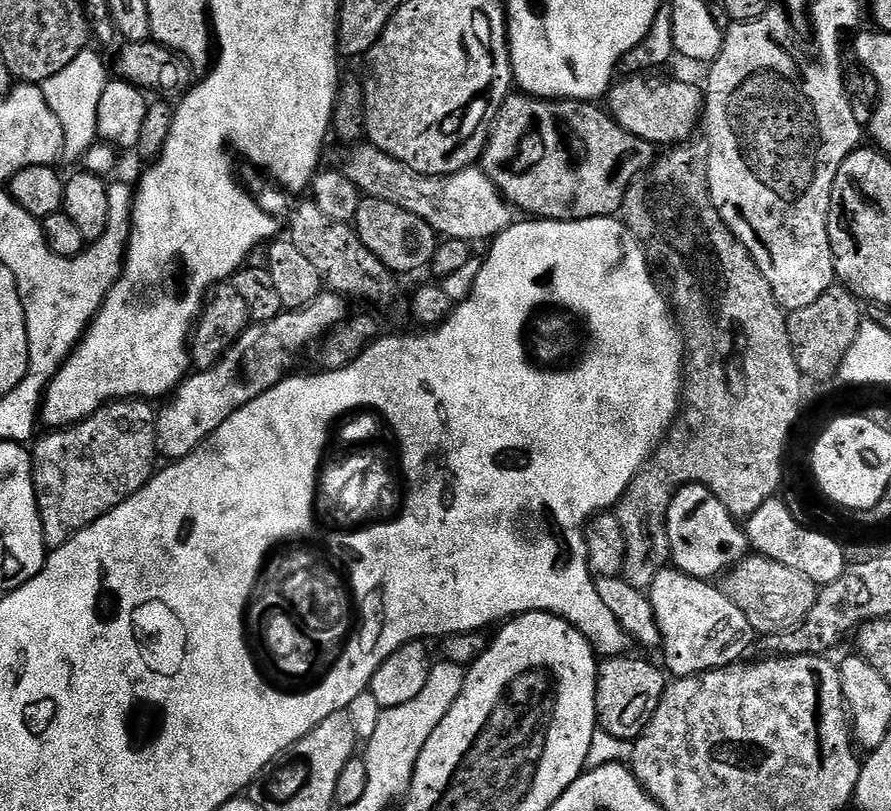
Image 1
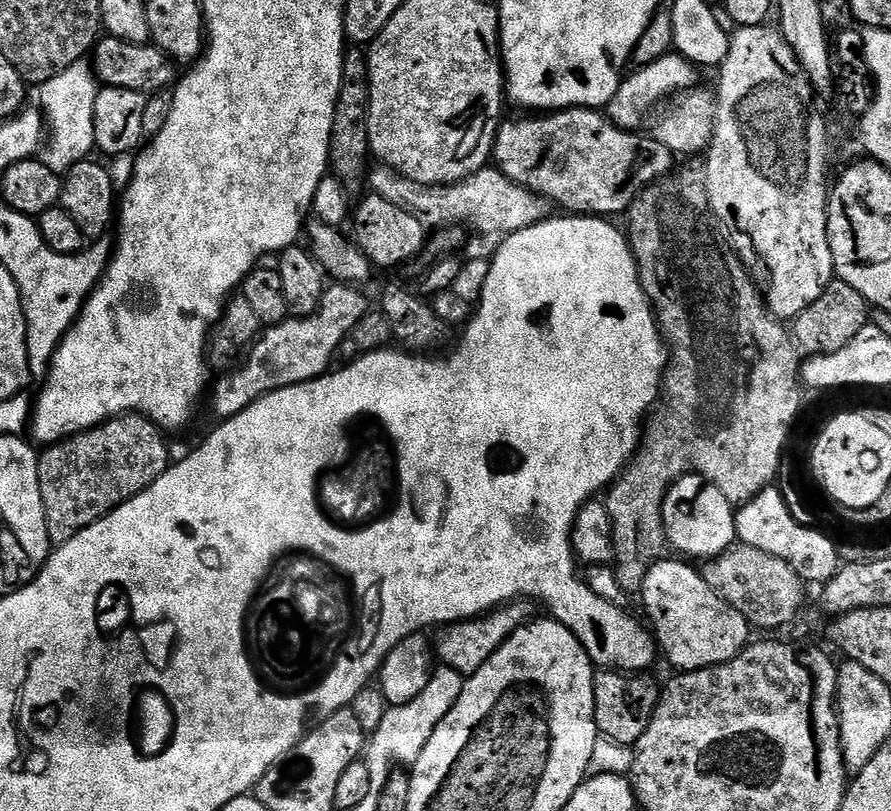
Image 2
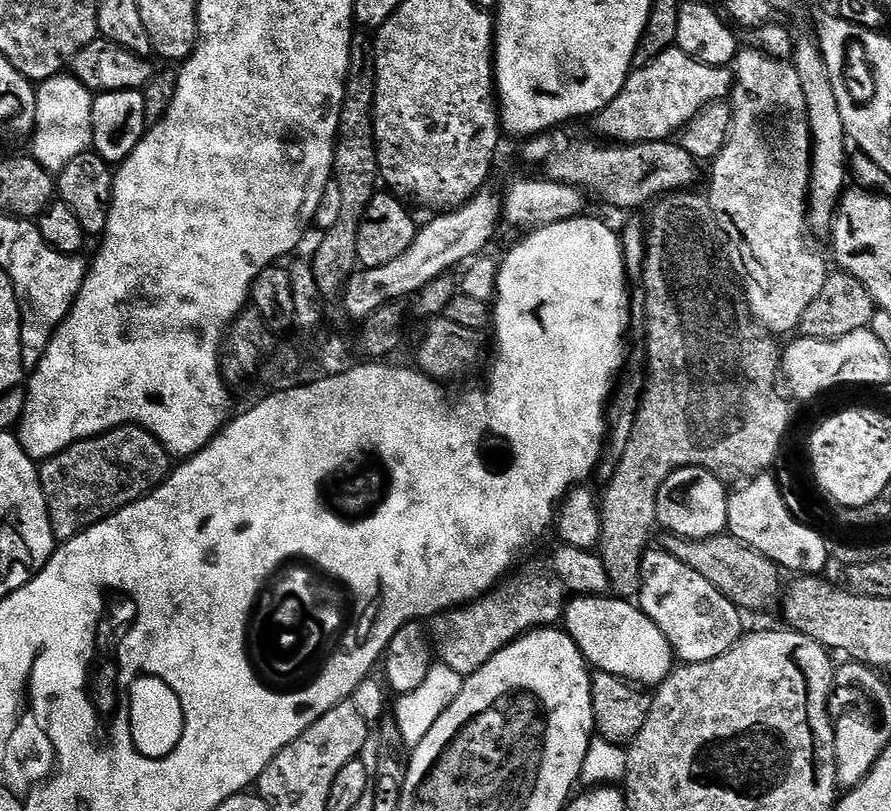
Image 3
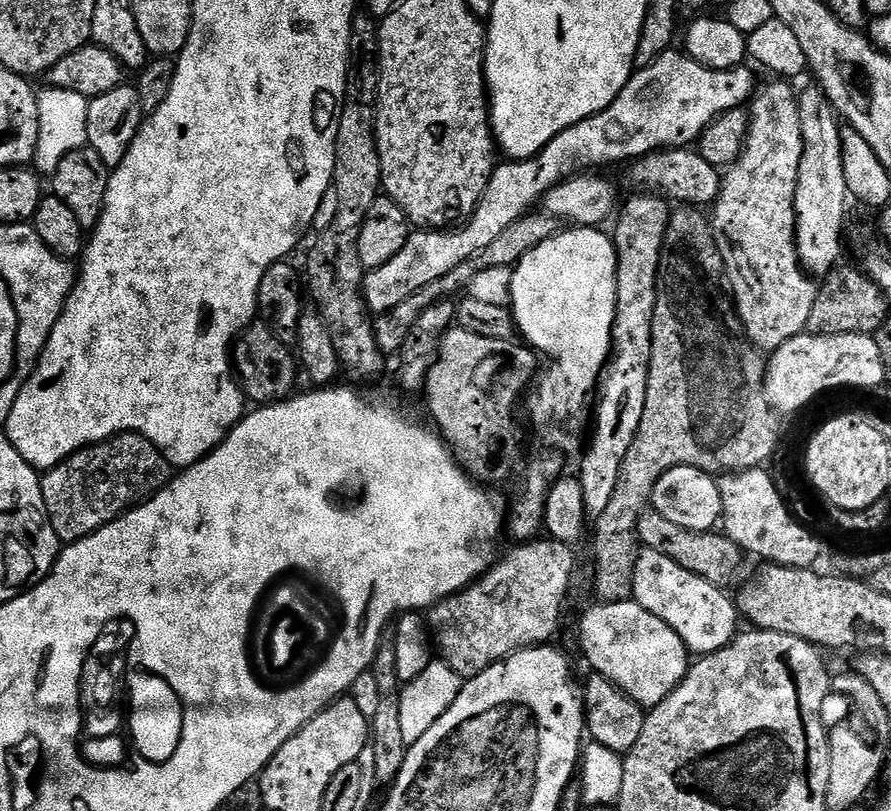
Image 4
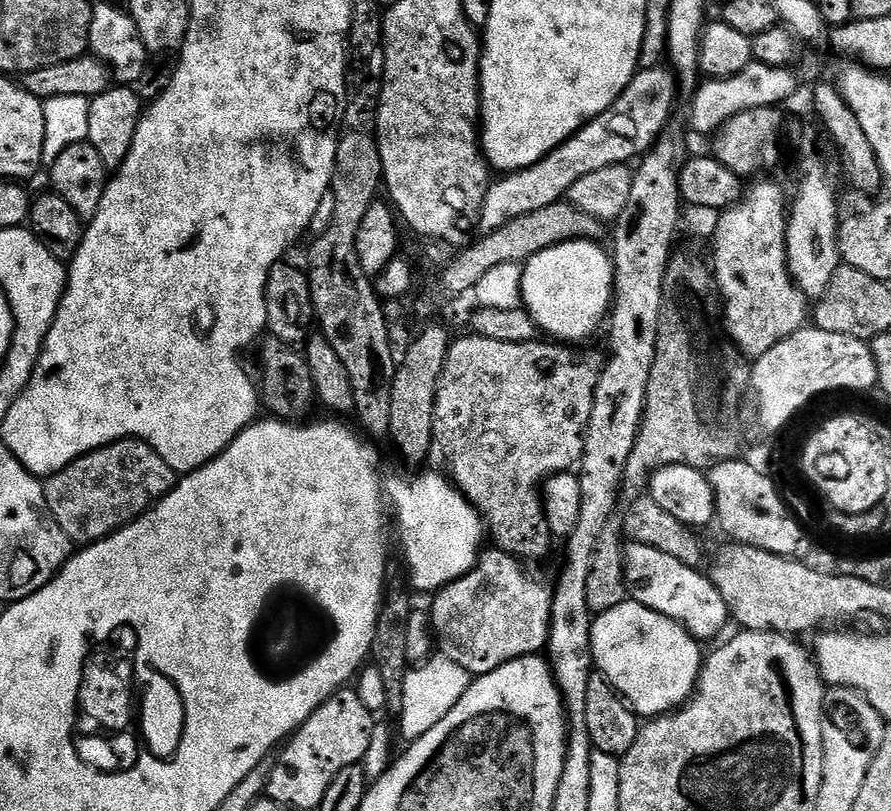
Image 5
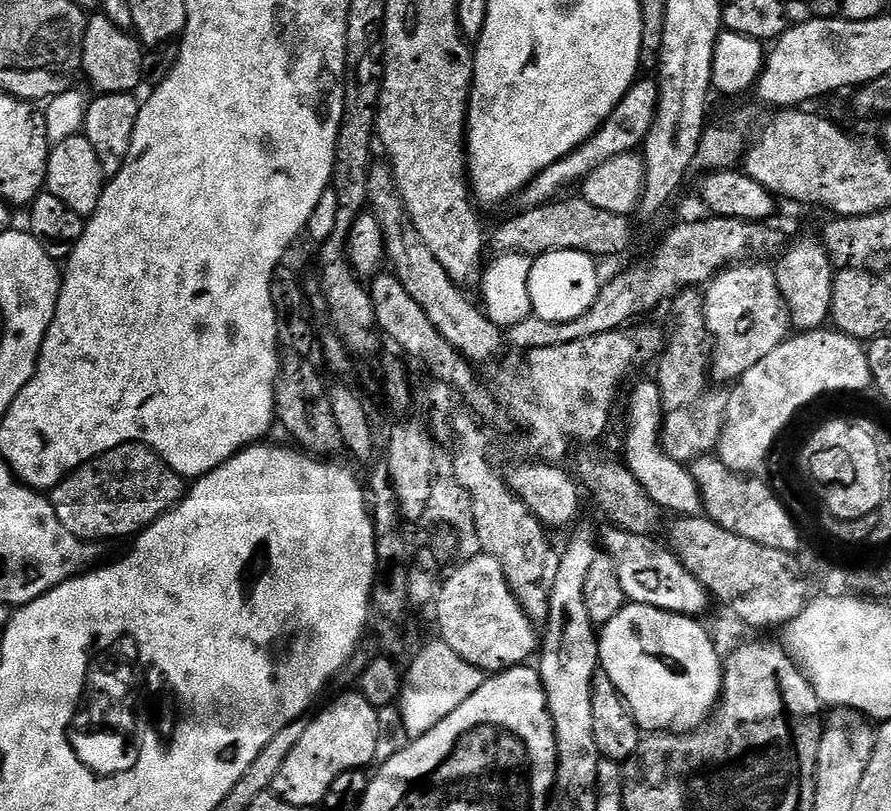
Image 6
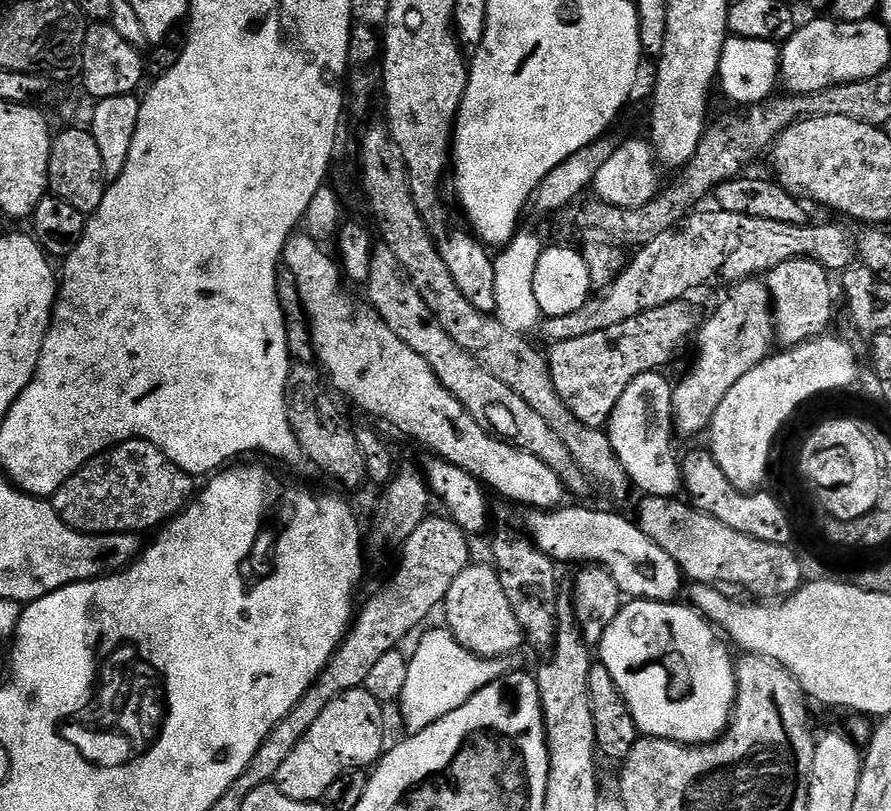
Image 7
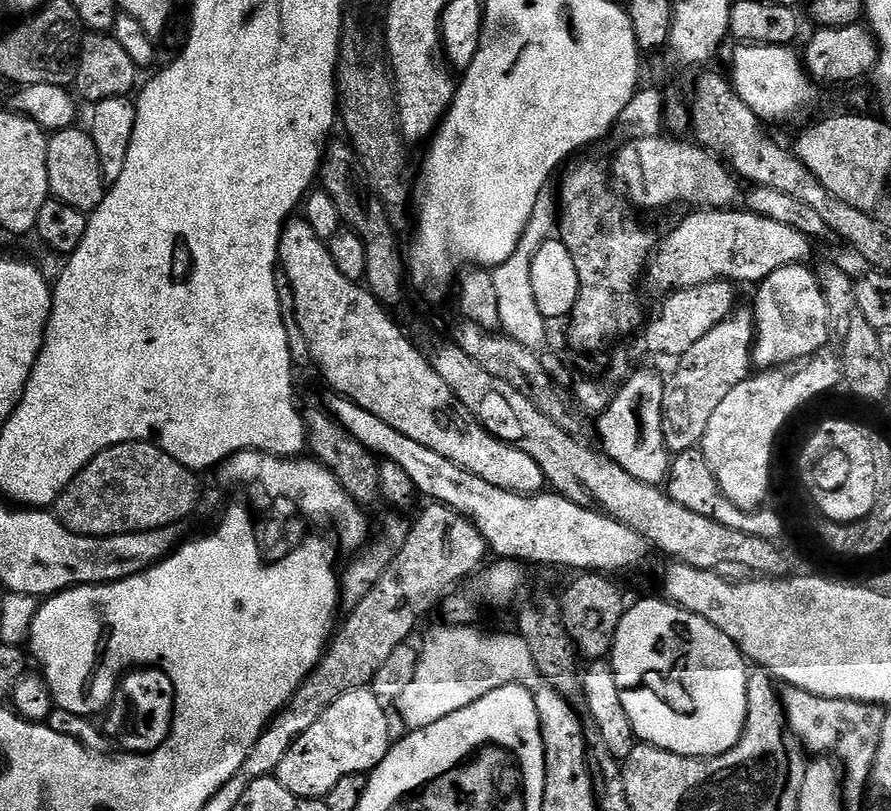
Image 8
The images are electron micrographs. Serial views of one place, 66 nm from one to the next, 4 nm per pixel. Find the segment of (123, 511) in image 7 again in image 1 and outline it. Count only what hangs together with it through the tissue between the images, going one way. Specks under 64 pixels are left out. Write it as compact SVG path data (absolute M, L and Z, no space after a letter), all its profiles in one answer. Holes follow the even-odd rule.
M144 398L113 400L85 420L49 431L49 436L31 445L32 481L45 549L66 546L74 534L129 500L152 481L158 471L158 412L148 404L151 403Z

